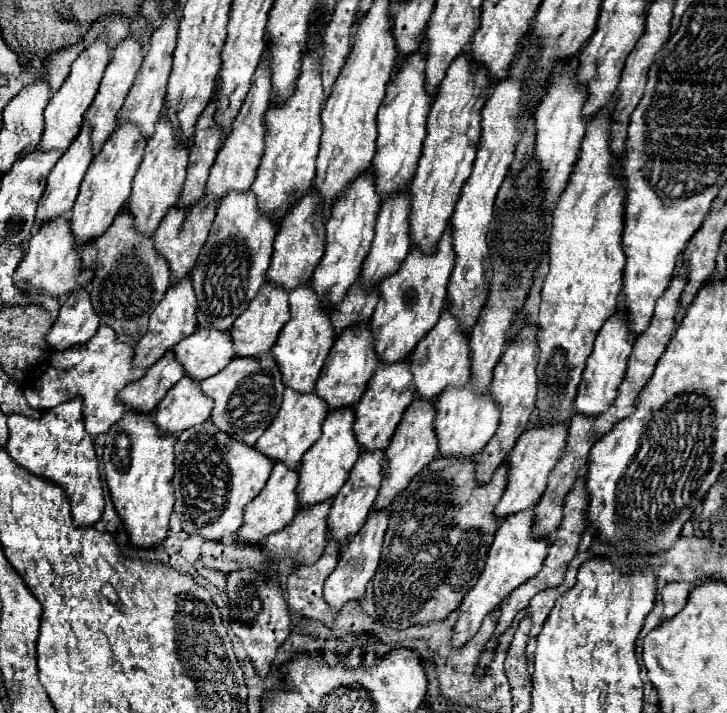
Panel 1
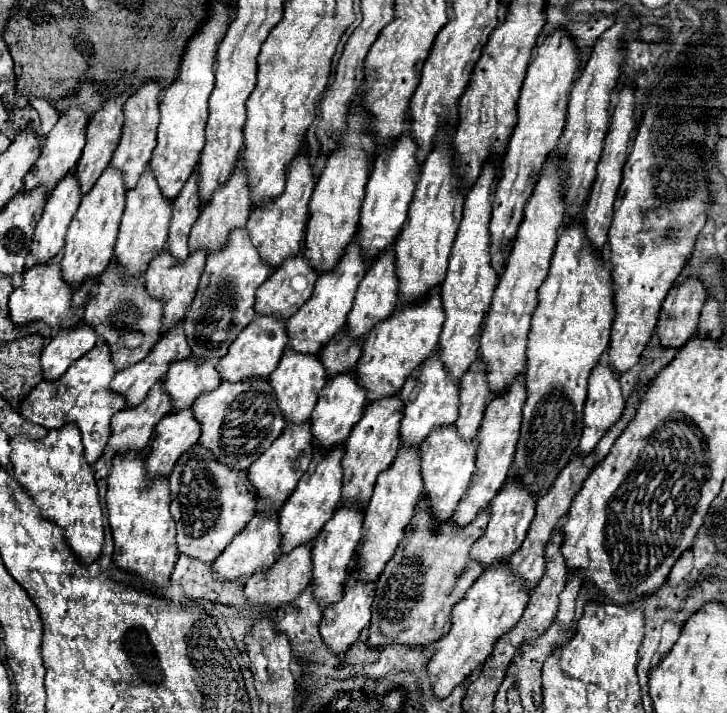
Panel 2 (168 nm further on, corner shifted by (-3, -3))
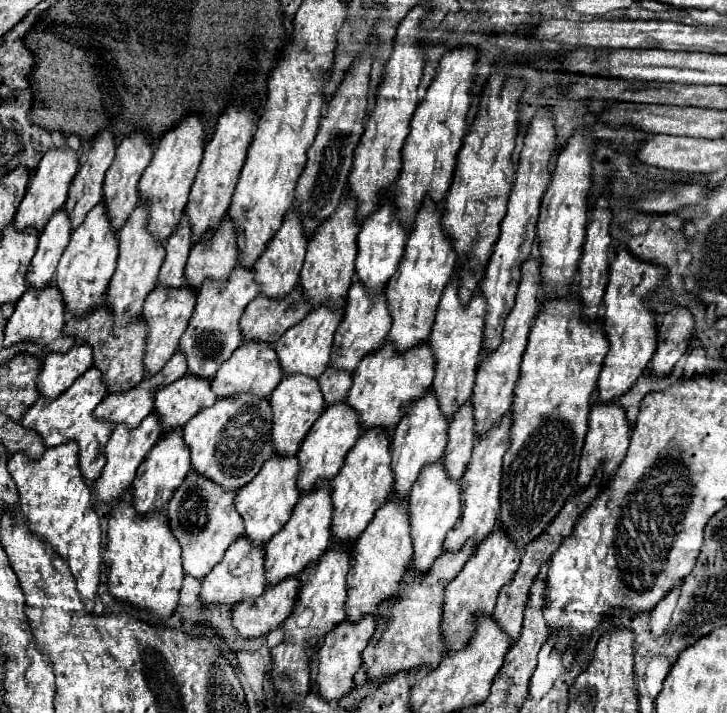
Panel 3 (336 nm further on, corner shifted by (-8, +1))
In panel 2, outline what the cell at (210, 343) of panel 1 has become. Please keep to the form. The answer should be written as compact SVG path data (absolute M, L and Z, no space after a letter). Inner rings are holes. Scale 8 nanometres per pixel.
M190 358L174 362L164 378L164 392L172 400L172 412L190 408L192 402L210 390L220 386L216 374L216 362L192 362Z

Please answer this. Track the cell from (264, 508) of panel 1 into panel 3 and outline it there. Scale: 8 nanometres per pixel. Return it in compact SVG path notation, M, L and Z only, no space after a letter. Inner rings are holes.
M241 536L237 542L233 542L223 560L201 580L201 600L203 604L237 604L241 600L253 600L259 598L267 588L267 576L265 576L265 550L261 546L253 546L249 538Z

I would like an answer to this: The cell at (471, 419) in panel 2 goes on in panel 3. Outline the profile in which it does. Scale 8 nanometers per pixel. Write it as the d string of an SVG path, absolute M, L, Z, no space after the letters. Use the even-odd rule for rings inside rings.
M465 402L461 410L451 418L449 424L449 444L445 448L445 466L451 478L461 478L469 460L471 450L477 444L475 436L475 418L473 418L473 402Z

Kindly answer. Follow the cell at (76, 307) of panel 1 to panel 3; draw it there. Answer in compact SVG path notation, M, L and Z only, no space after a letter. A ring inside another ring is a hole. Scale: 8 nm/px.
M73 346L69 352L49 352L45 356L41 374L37 378L37 390L45 398L55 398L65 392L77 376L93 366L93 354L89 346Z

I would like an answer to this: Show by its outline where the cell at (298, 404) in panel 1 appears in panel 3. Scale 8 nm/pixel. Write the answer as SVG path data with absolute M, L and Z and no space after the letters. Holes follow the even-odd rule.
M269 458L265 466L261 466L259 474L253 478L253 482L245 484L241 490L235 494L235 508L243 516L245 522L245 534L257 544L263 546L265 542L271 540L277 530L283 528L283 524L289 520L293 506L299 500L299 488L297 488L297 478L299 478L301 466L297 458Z

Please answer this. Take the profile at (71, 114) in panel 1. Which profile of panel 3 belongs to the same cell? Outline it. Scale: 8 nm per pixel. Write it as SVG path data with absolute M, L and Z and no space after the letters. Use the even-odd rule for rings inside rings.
M63 146L63 148L47 150L47 154L41 158L39 166L35 168L35 172L29 178L25 198L21 200L19 210L15 214L15 226L19 230L23 230L27 226L33 226L35 230L41 230L47 224L47 220L51 218L51 214L65 204L69 184L71 184L73 176L77 174L77 170L79 170L79 158L77 158L77 152L73 148Z

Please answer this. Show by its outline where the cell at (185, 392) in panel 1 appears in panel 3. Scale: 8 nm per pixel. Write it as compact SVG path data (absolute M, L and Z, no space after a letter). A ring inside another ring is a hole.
M169 430L169 434L163 434L161 440L151 448L147 458L137 470L137 478L133 480L133 496L135 496L135 508L145 514L149 510L163 510L169 498L173 496L175 488L181 486L185 474L189 472L189 448L183 442L181 430Z

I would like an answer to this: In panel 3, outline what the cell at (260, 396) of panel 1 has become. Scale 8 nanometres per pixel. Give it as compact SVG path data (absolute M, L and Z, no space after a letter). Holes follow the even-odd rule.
M243 394L243 398L219 398L215 406L195 414L185 426L185 444L191 448L191 464L197 472L213 478L227 490L239 490L261 470L263 462L273 454L273 432L271 432L273 410L269 410L269 398L257 398L255 394Z

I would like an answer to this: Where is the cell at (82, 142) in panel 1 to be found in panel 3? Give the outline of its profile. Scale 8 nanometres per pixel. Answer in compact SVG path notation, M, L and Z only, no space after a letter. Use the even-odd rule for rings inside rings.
M61 208L53 218L49 218L45 230L39 234L39 246L27 270L27 282L31 286L43 288L53 280L59 258L69 244L69 234L69 218L65 218L65 208Z

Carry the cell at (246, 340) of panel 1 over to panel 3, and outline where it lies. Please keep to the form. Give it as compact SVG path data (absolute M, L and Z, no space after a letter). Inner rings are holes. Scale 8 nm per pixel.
M247 340L217 370L217 374L213 378L213 392L217 394L217 398L239 396L243 392L257 394L257 396L271 396L271 392L279 384L281 376L283 376L283 370L281 370L281 364L277 364L277 352L273 350L273 346L263 344L259 340Z

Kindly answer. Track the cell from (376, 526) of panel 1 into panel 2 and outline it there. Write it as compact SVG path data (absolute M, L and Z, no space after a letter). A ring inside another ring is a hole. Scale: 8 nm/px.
M350 574L344 586L344 598L338 604L332 604L332 608L326 608L320 622L320 636L328 644L332 654L336 656L346 654L350 646L358 640L360 632L370 624L372 602L374 602L374 582L356 582Z

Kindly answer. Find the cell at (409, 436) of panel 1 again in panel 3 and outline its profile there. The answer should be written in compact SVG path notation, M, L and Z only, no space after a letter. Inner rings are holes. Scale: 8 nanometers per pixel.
M393 492L375 512L371 524L363 530L351 550L351 570L347 574L347 618L357 620L363 614L377 616L379 602L399 594L399 580L413 556L413 540L409 538L409 500L393 502Z

